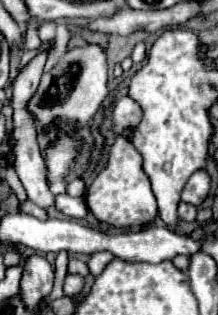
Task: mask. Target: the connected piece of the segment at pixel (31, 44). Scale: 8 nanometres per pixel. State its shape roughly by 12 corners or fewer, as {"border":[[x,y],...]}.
{"border":[[32,20],[26,30],[26,48],[40,48],[38,20]]}

